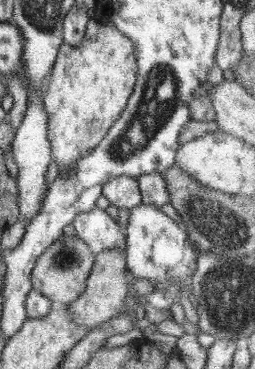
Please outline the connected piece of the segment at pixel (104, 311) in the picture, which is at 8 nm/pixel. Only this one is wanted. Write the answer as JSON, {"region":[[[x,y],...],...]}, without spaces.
{"region":[[[118,248],[111,250],[103,250],[98,253],[93,264],[91,274],[87,277],[87,286],[85,292],[69,306],[70,314],[73,315],[73,321],[79,327],[87,327],[91,330],[105,322],[109,322],[111,318],[119,316],[123,310],[129,312],[131,307],[125,305],[125,298],[129,292],[129,281],[127,278],[127,264],[124,254],[121,254]]]}

